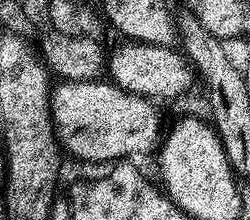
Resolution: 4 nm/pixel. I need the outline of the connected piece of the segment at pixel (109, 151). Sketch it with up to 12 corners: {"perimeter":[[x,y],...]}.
{"perimeter":[[71,79],[49,108],[62,152],[104,165],[156,152],[158,104]]}

